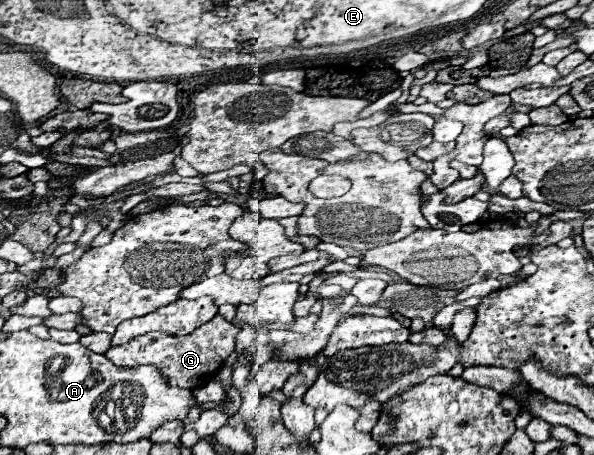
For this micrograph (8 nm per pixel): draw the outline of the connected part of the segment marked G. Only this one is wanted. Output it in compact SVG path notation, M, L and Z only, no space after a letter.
M216 314L210 322L202 324L188 336L174 336L166 332L146 332L144 336L136 336L128 340L128 344L110 346L106 350L106 358L112 360L116 366L140 366L140 364L154 364L166 376L166 380L178 388L200 388L208 380L212 380L222 362L232 354L236 346L236 334L240 328L232 322L226 322L220 314Z

